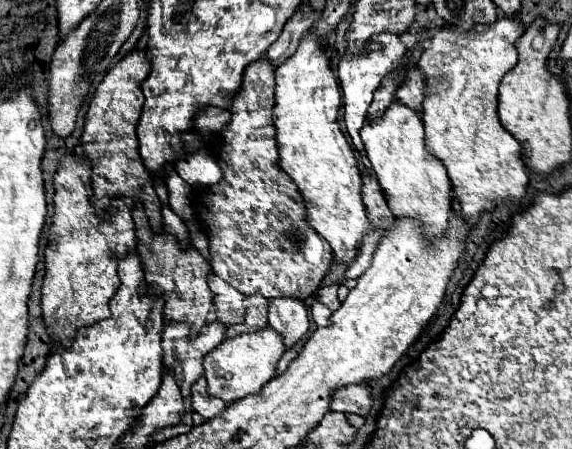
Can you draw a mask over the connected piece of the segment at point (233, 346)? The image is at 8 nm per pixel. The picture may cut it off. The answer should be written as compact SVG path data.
M272 328L224 340L204 358L204 376L208 380L208 394L224 402L234 402L250 394L258 394L264 388L264 384L268 384L274 378L282 354L284 354L282 338Z

